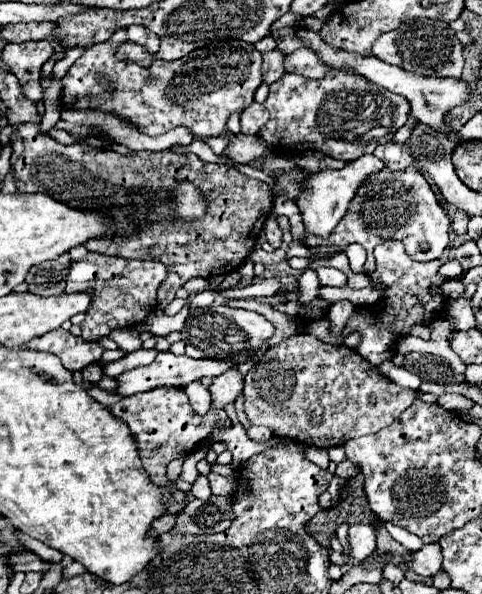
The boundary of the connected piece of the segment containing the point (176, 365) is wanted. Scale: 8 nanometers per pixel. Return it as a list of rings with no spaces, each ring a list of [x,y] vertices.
[[[158,352],[152,364],[138,366],[134,370],[120,374],[116,378],[116,382],[118,382],[116,394],[130,396],[130,394],[136,394],[136,392],[152,390],[156,386],[184,386],[184,384],[190,384],[190,382],[200,380],[200,378],[216,378],[230,368],[234,368],[234,362],[230,362],[230,360],[194,360],[190,356],[176,356],[172,352]]]

